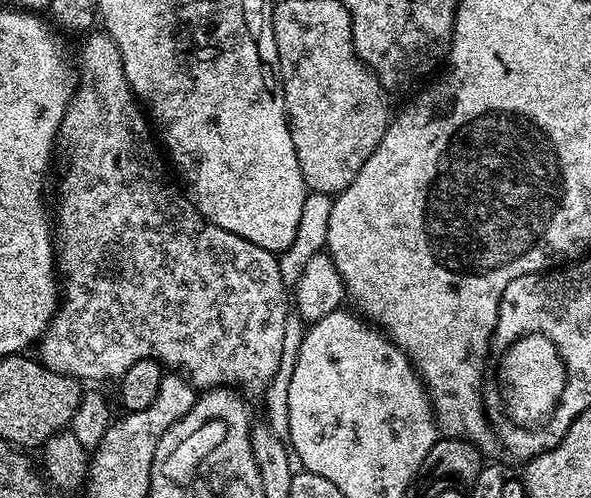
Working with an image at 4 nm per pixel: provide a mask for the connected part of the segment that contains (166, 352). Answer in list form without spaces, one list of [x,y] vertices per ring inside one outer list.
[[[94,30],[94,31],[91,31],[91,32],[90,32],[90,33],[89,33],[89,35],[87,35],[87,36],[86,36],[86,37],[85,37],[85,39],[83,39],[83,40],[86,40],[86,41],[84,41],[84,42],[83,42],[83,44],[82,44],[82,53],[80,53],[80,54],[79,54],[79,56],[78,56],[78,53],[77,53],[77,56],[76,56],[76,71],[77,71],[77,73],[78,73],[78,86],[77,86],[77,88],[75,88],[75,89],[74,89],[74,97],[72,97],[72,98],[71,98],[71,100],[70,100],[70,105],[68,105],[68,106],[67,106],[67,107],[66,107],[66,113],[65,113],[65,114],[64,114],[64,118],[63,118],[63,119],[62,119],[62,124],[61,124],[61,125],[60,125],[60,126],[59,126],[59,127],[58,127],[58,140],[59,140],[59,141],[60,141],[60,148],[61,148],[61,151],[62,151],[62,148],[63,148],[63,150],[64,150],[64,151],[66,151],[66,156],[67,156],[67,158],[68,158],[68,159],[70,159],[70,161],[68,161],[68,162],[67,162],[67,164],[66,164],[66,173],[64,173],[64,174],[63,174],[63,176],[62,176],[62,197],[60,197],[60,198],[59,198],[59,200],[58,200],[58,220],[57,220],[57,216],[56,216],[56,219],[55,219],[55,220],[54,220],[54,221],[53,221],[53,224],[52,224],[52,236],[53,236],[53,239],[54,239],[54,240],[55,240],[55,241],[56,241],[56,271],[57,271],[57,273],[58,273],[58,275],[59,275],[59,277],[60,277],[60,303],[59,303],[59,306],[58,306],[58,310],[57,310],[57,312],[55,312],[55,313],[54,313],[54,317],[53,317],[53,318],[52,318],[52,319],[51,319],[51,320],[50,320],[50,325],[49,325],[49,326],[47,326],[47,327],[46,327],[46,332],[45,332],[45,333],[44,333],[44,335],[42,335],[42,339],[41,339],[41,341],[40,341],[40,343],[39,343],[39,344],[38,344],[38,345],[37,345],[37,348],[36,348],[36,351],[38,351],[38,352],[39,352],[39,354],[38,354],[38,353],[37,353],[37,355],[38,355],[38,356],[39,356],[39,357],[40,357],[40,360],[41,360],[41,363],[43,363],[43,364],[46,364],[46,365],[47,365],[47,366],[49,366],[49,367],[50,367],[50,368],[51,368],[51,369],[52,369],[52,370],[56,370],[56,371],[57,371],[57,372],[59,372],[59,373],[60,373],[60,374],[64,374],[64,375],[65,375],[65,376],[73,376],[73,377],[74,377],[74,379],[75,379],[75,380],[77,380],[77,381],[79,381],[79,382],[87,382],[87,381],[86,381],[86,380],[111,380],[111,382],[114,382],[114,381],[117,381],[117,380],[118,380],[118,379],[119,379],[119,378],[121,378],[121,377],[122,377],[122,375],[123,375],[123,374],[124,374],[124,370],[128,370],[128,366],[132,366],[132,362],[140,362],[140,361],[141,361],[141,360],[156,360],[156,361],[158,361],[158,363],[159,363],[159,364],[161,364],[161,365],[163,365],[163,366],[165,366],[165,367],[166,367],[166,368],[167,368],[167,369],[170,369],[170,370],[173,370],[173,371],[174,371],[174,372],[175,372],[175,373],[178,373],[178,374],[181,374],[181,375],[183,375],[183,376],[185,376],[185,377],[186,377],[186,379],[187,379],[187,380],[189,380],[189,381],[190,381],[190,383],[191,383],[191,384],[193,384],[193,385],[194,385],[194,387],[195,387],[195,389],[198,389],[198,390],[209,390],[209,389],[212,389],[212,388],[220,388],[220,387],[223,387],[223,386],[225,386],[225,387],[228,387],[228,388],[233,388],[233,389],[235,389],[235,390],[241,390],[241,391],[242,391],[242,392],[243,392],[243,393],[245,393],[245,395],[246,395],[246,396],[247,396],[247,397],[250,397],[250,398],[253,398],[253,396],[258,396],[258,397],[261,397],[261,396],[262,396],[262,395],[263,395],[263,393],[265,393],[265,391],[266,391],[266,387],[268,387],[268,385],[270,385],[270,382],[271,382],[271,380],[272,380],[272,374],[276,374],[276,366],[280,366],[280,353],[281,353],[281,351],[283,351],[283,350],[284,350],[284,326],[285,326],[285,325],[286,325],[286,317],[287,317],[287,315],[288,315],[288,309],[286,309],[286,304],[287,304],[287,308],[288,308],[288,285],[286,285],[286,283],[285,283],[285,282],[284,282],[284,278],[283,278],[283,277],[282,277],[282,275],[281,275],[281,274],[280,274],[280,266],[279,266],[279,265],[278,265],[278,256],[277,256],[277,255],[275,255],[275,253],[272,253],[272,252],[269,252],[269,251],[268,251],[268,250],[264,250],[264,249],[263,249],[263,248],[261,248],[261,247],[260,247],[260,246],[256,246],[256,245],[255,245],[255,244],[253,244],[253,243],[252,243],[252,242],[248,242],[248,241],[247,241],[247,240],[245,240],[245,239],[244,239],[244,238],[240,238],[240,234],[232,234],[232,233],[231,233],[231,232],[229,232],[229,231],[228,231],[228,230],[220,230],[220,226],[216,226],[216,225],[215,225],[215,224],[209,224],[209,223],[208,223],[208,222],[207,222],[207,221],[206,221],[206,219],[205,219],[205,218],[204,218],[204,217],[202,217],[202,215],[200,215],[200,214],[199,214],[199,212],[197,212],[197,211],[196,211],[196,210],[195,210],[195,209],[194,209],[194,208],[193,208],[193,207],[192,207],[192,206],[191,206],[191,205],[190,205],[190,199],[188,199],[188,197],[186,197],[186,196],[185,196],[185,194],[184,194],[184,192],[183,192],[183,189],[182,189],[182,188],[181,188],[181,187],[179,187],[179,185],[178,185],[178,184],[177,184],[177,183],[175,183],[175,184],[176,184],[176,185],[174,185],[174,184],[173,184],[173,182],[172,182],[172,181],[170,181],[170,180],[169,180],[169,178],[168,178],[168,177],[166,177],[166,172],[165,172],[165,170],[164,170],[164,169],[162,169],[162,160],[163,160],[163,157],[162,157],[162,156],[161,156],[161,155],[160,155],[160,152],[159,152],[159,149],[158,149],[158,148],[157,148],[157,147],[156,147],[156,144],[155,144],[155,148],[156,148],[156,149],[154,149],[154,144],[153,144],[153,142],[152,142],[152,141],[150,141],[150,140],[149,140],[149,138],[148,138],[148,137],[146,137],[146,124],[147,124],[147,128],[148,128],[148,120],[147,120],[147,117],[146,117],[146,116],[145,116],[145,115],[144,115],[144,112],[143,112],[143,109],[142,109],[142,108],[141,108],[141,107],[140,107],[140,101],[139,101],[139,99],[138,99],[138,97],[137,97],[137,96],[135,96],[135,95],[134,95],[134,92],[133,92],[133,91],[132,91],[132,90],[131,90],[131,88],[130,88],[130,87],[129,87],[129,86],[128,86],[128,78],[127,78],[127,77],[126,77],[126,75],[125,75],[125,74],[124,74],[124,62],[123,62],[123,61],[122,61],[122,59],[121,59],[121,58],[120,58],[120,50],[119,50],[119,49],[118,49],[118,47],[117,47],[117,46],[116,46],[116,42],[112,42],[112,38],[111,38],[111,37],[110,37],[110,36],[109,36],[109,35],[108,35],[108,33],[106,33],[106,31],[105,31],[105,30]]]

